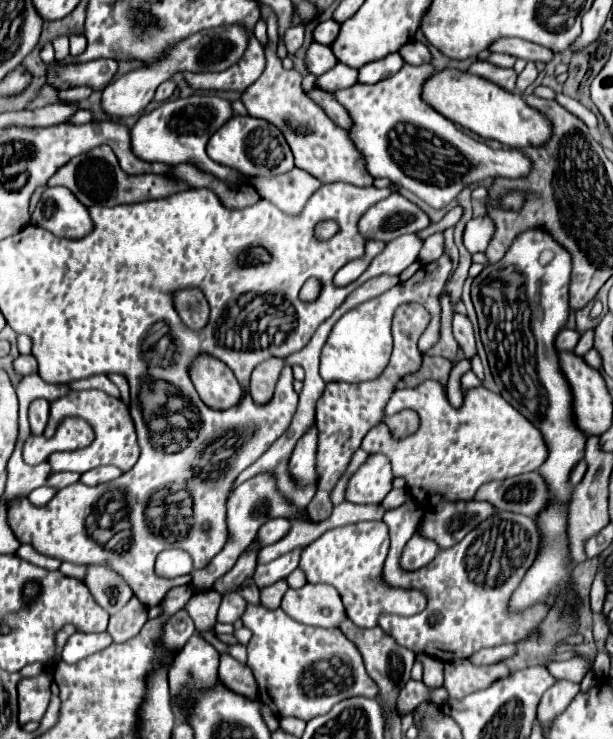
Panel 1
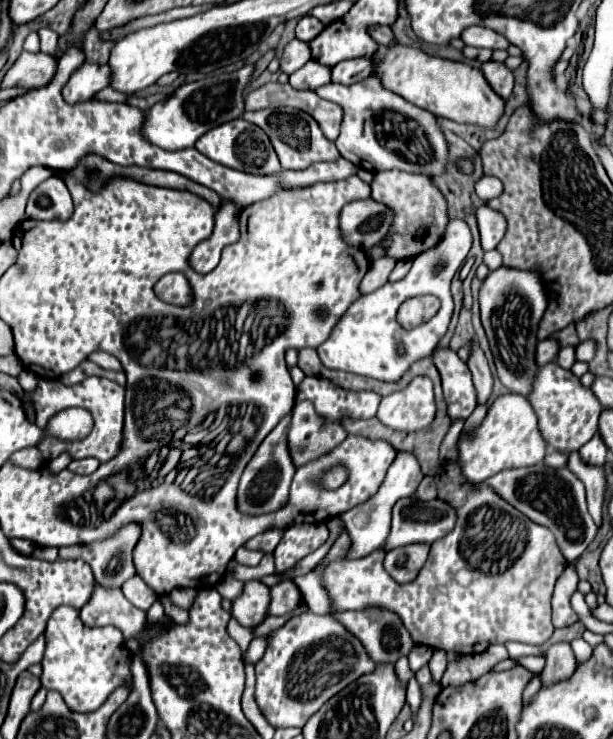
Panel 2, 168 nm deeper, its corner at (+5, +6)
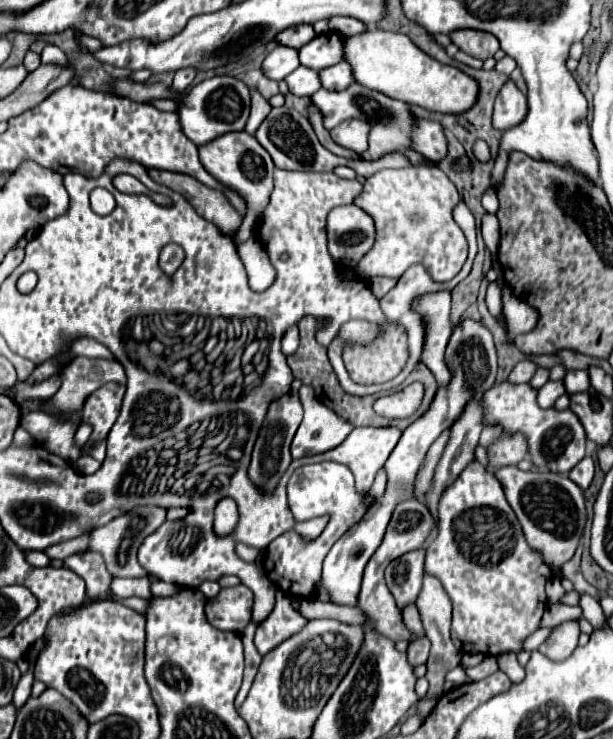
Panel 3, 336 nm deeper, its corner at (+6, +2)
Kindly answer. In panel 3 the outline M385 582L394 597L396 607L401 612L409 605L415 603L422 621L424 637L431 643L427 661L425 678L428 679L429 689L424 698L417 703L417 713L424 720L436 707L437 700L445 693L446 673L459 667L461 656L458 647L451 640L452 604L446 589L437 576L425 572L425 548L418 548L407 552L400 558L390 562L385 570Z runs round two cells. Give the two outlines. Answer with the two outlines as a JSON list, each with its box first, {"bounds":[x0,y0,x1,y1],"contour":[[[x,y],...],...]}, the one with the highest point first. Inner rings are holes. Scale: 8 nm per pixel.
[{"bounds":[385,548,425,612],"contour":[[[418,548],[407,552],[400,558],[390,562],[385,570],[385,582],[394,597],[396,607],[401,612],[409,605],[416,603],[423,586],[423,572],[425,572],[425,548]]]},{"bounds":[415,572,463,720],"contour":[[[423,572],[423,586],[418,599],[415,603],[416,609],[419,612],[419,618],[422,621],[424,637],[428,638],[431,643],[431,649],[427,661],[427,671],[425,678],[428,679],[429,689],[424,698],[419,699],[417,703],[417,713],[420,714],[424,720],[431,711],[436,707],[437,700],[445,693],[445,677],[446,673],[453,668],[459,667],[461,663],[461,656],[463,655],[458,650],[458,647],[453,644],[451,640],[451,618],[452,618],[452,604],[446,589],[437,576]]]}]

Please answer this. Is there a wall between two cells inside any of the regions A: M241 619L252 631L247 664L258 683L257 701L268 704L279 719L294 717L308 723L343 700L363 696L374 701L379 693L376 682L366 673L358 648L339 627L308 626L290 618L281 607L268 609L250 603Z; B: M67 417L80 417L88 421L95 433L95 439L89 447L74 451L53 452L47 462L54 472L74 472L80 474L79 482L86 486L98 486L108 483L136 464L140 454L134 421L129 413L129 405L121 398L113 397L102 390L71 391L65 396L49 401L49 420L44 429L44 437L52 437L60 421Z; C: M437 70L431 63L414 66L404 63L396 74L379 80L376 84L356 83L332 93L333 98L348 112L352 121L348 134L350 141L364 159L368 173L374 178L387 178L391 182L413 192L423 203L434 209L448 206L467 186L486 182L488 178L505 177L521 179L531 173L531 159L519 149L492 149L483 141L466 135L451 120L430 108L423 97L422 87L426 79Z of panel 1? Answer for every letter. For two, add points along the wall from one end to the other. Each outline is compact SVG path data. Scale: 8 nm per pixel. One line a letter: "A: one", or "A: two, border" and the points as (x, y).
A: one
B: two, border (122, 472), (112, 464), (102, 464), (91, 470), (84, 471), (80, 475)
C: one

